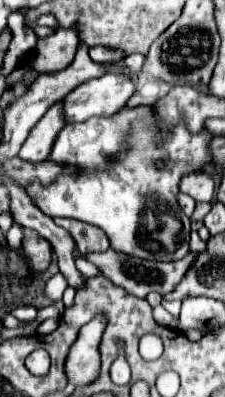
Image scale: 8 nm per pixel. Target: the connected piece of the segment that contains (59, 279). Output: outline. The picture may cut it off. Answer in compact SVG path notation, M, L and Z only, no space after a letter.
M56 274L56 276L52 276L52 278L48 280L48 284L46 284L46 296L48 296L50 300L60 300L66 288L68 288L68 284L66 284L64 276L62 276L62 274Z

